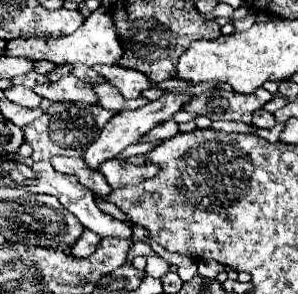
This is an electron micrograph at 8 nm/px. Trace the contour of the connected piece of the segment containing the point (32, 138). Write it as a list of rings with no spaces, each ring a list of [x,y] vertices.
[[[54,102],[40,118],[36,118],[32,124],[24,128],[24,140],[32,146],[34,160],[52,160],[52,156],[74,156],[84,158],[86,148],[100,136],[106,122],[116,112],[106,110],[98,104],[86,106],[86,104],[70,104],[70,102]]]

